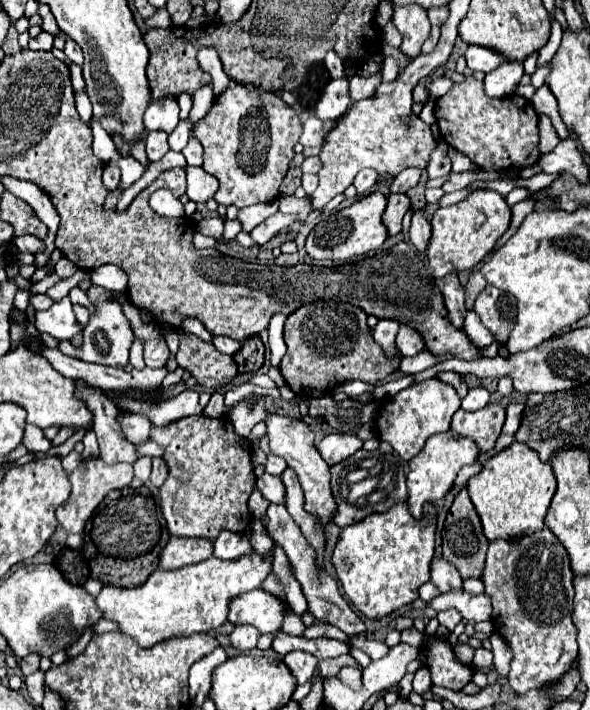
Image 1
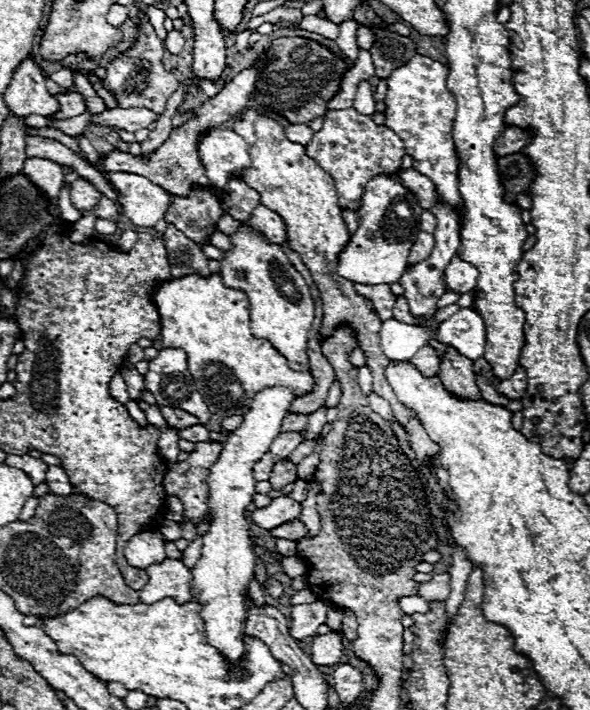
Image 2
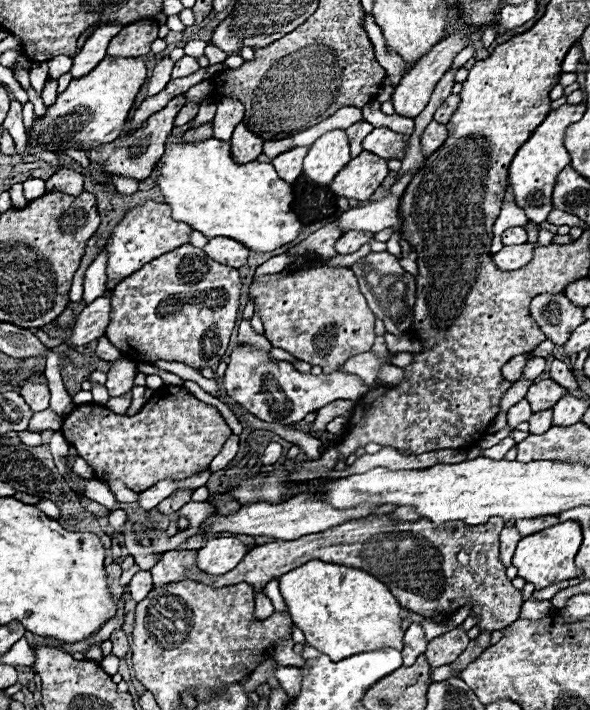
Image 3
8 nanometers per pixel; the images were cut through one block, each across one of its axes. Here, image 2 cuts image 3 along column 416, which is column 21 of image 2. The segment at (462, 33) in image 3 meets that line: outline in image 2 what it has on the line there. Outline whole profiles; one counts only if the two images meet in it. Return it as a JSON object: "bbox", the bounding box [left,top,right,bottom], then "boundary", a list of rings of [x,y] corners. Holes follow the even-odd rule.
{"bbox":[6,58,58,116],"boundary":[[[24,58],[22,64],[16,68],[6,90],[6,104],[12,112],[18,112],[20,116],[48,116],[58,110],[58,102],[46,90],[44,74],[32,58]]]}

